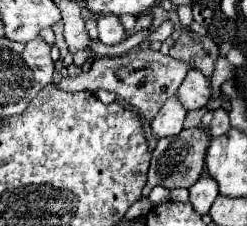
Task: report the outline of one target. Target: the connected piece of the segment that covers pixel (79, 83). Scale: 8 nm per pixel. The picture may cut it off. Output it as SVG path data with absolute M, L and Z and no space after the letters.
M133 49L127 55L121 57L101 57L97 59L89 73L81 73L79 77L71 79L71 77L63 77L61 83L57 87L61 87L63 91L97 91L97 89L105 89L109 93L115 93L117 97L121 97L129 107L133 107L145 121L153 121L157 111L163 107L163 103L175 95L175 91L179 89L181 81L185 79L187 71L191 69L191 65L177 61L169 55L163 55L159 51L153 49Z

